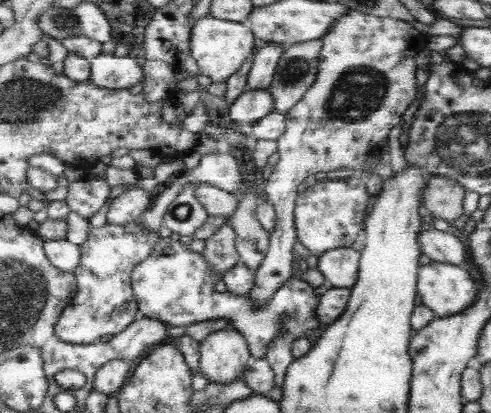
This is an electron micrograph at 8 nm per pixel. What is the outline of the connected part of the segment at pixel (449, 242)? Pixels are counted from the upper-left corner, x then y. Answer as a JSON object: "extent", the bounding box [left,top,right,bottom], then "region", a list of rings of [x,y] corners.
{"extent":[417,229,466,267],"region":[[[419,229],[417,244],[419,250],[426,254],[430,261],[466,267],[465,249],[459,239],[451,235],[450,230]]]}

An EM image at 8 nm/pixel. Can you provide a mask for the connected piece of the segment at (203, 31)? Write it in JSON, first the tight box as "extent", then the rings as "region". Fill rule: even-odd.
{"extent":[191,14,256,82],"region":[[[207,14],[192,24],[191,52],[197,63],[198,74],[206,76],[211,82],[225,82],[244,65],[245,60],[253,57],[256,38],[247,24],[213,18]]]}

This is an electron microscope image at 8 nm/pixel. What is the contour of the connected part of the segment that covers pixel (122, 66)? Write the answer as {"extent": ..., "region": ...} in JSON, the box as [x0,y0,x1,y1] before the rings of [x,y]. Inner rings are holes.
{"extent":[89,53,145,89],"region":[[[101,53],[91,60],[89,82],[106,89],[129,89],[141,80],[145,82],[145,71],[135,58]]]}

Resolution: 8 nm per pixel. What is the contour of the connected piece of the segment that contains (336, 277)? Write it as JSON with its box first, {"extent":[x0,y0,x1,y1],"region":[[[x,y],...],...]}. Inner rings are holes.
{"extent":[311,247,360,289],"region":[[[351,247],[326,250],[311,260],[323,275],[326,284],[334,288],[351,289],[357,280],[360,252]]]}

